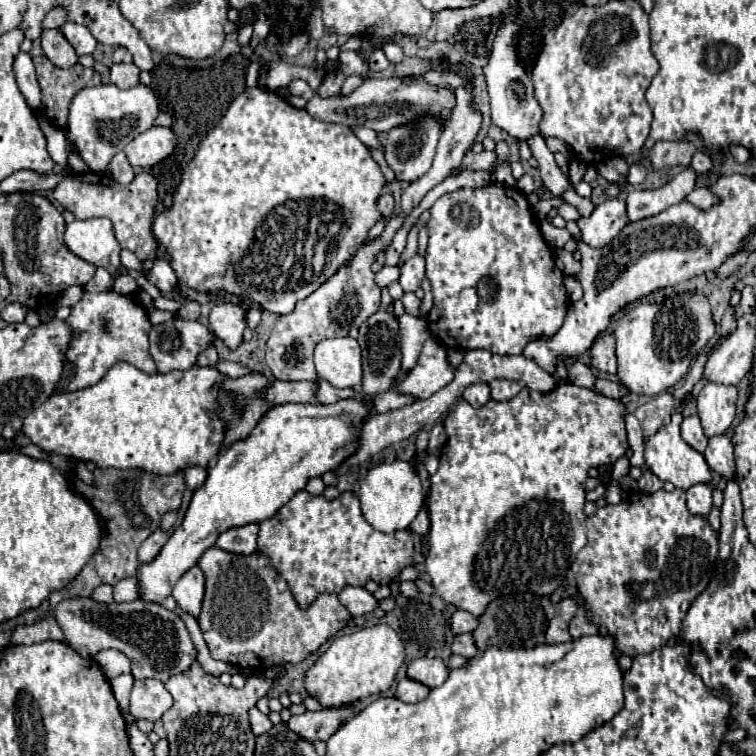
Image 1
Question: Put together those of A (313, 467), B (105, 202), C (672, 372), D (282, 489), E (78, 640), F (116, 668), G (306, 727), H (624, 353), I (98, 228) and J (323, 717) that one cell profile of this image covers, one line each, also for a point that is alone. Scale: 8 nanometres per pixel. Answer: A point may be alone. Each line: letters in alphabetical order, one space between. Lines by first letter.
A D
B
C H
E
F
G J
I

